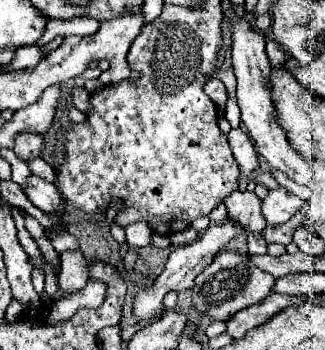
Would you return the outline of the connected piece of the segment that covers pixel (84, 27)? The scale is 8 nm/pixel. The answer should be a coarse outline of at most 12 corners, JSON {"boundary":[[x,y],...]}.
{"boundary":[[91,17],[51,19],[37,45],[57,35],[93,35],[99,21]]}

